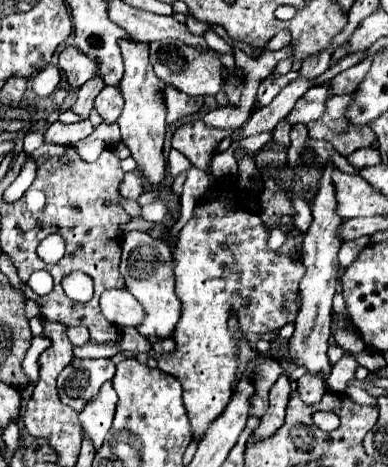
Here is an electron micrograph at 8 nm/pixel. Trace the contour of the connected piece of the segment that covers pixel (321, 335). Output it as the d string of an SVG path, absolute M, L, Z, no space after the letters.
M334 162L324 164L322 180L318 184L318 192L314 196L314 206L312 206L312 216L314 222L308 228L308 234L304 236L304 252L302 252L302 264L306 266L306 274L300 282L300 294L302 294L302 308L296 316L296 330L288 342L288 358L294 360L296 364L304 364L308 372L324 372L326 376L330 374L330 362L326 356L328 350L328 338L330 338L330 314L332 314L332 300L336 294L336 278L338 278L338 250L342 246L342 238L338 234L338 228L342 226L342 218L336 214L338 200L334 196L334 184L332 184L332 174L336 166Z

